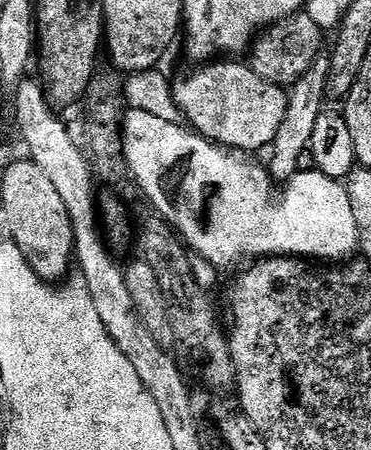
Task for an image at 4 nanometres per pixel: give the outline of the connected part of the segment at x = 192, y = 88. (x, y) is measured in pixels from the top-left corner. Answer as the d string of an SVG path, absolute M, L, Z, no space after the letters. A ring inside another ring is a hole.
M237 59L202 64L190 77L176 78L172 87L184 120L196 132L214 145L246 155L253 155L256 149L268 150L283 124L283 115L287 115L288 92L278 82L260 77L248 64L240 65Z

